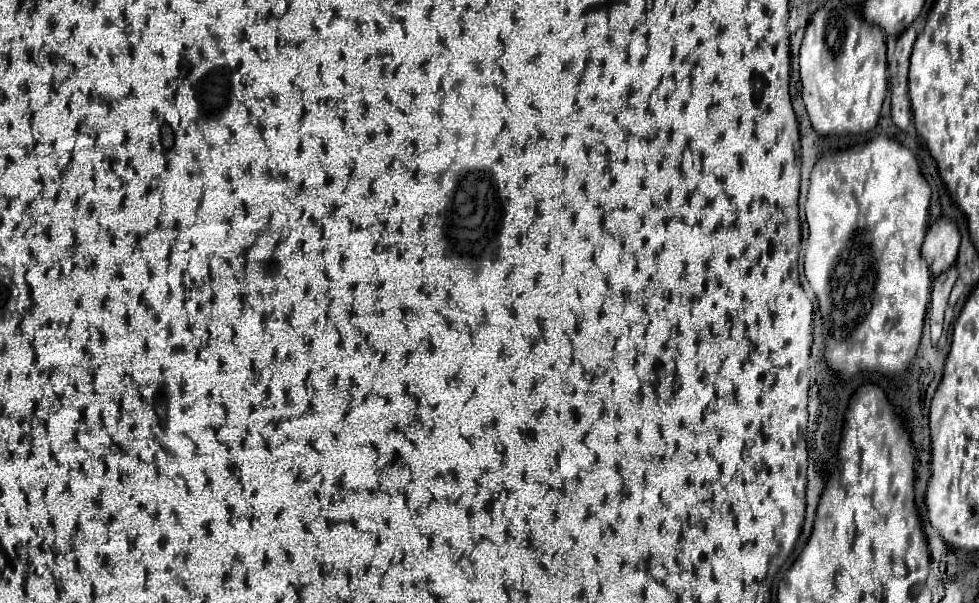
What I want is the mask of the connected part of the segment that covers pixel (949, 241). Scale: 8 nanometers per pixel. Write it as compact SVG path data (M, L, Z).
M938 219L934 225L930 225L922 245L922 257L928 263L932 277L940 275L946 267L954 265L958 247L960 247L960 233L954 221Z

